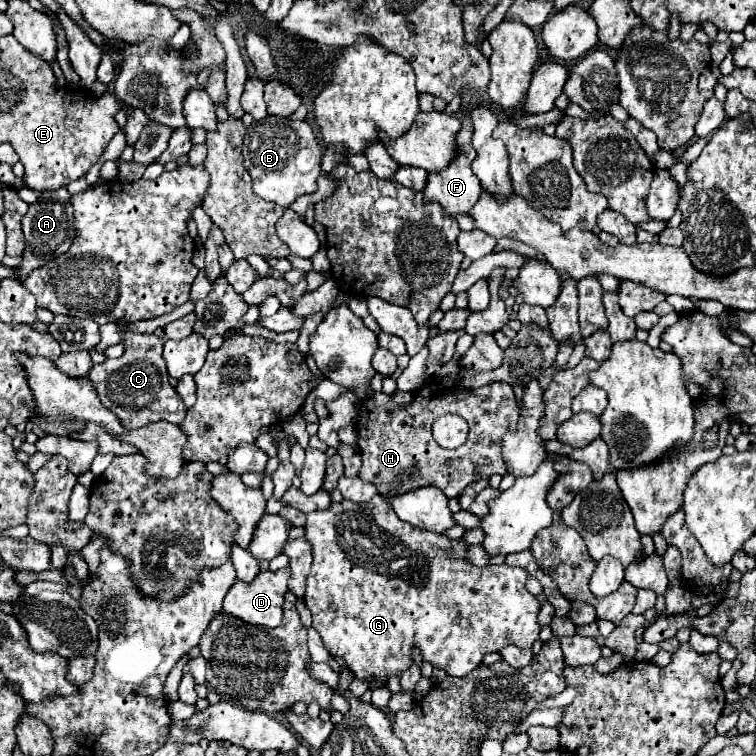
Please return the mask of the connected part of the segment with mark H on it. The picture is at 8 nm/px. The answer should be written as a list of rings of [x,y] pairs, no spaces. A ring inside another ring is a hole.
[[[428,379],[412,403],[404,407],[398,407],[390,395],[378,391],[362,403],[354,423],[362,457],[358,477],[374,483],[384,497],[402,495],[428,485],[442,489],[448,499],[458,497],[472,481],[506,473],[504,461],[500,461],[500,433],[508,429],[508,421],[516,421],[516,397],[508,383],[490,383],[470,391],[444,389],[444,383],[438,379]],[[446,413],[460,415],[470,427],[468,441],[458,449],[442,449],[432,439],[432,421]]]

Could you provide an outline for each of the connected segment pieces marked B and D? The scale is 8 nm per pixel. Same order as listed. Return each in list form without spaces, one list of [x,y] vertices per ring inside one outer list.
[[[270,115],[264,121],[254,121],[244,135],[244,167],[250,171],[254,193],[260,199],[272,201],[284,209],[290,207],[296,201],[296,197],[314,193],[316,179],[320,175],[322,151],[324,151],[324,143],[306,121],[292,121],[292,119],[280,119],[280,117],[270,117]]]
[[[288,569],[278,571],[278,573],[272,573],[272,571],[258,573],[256,579],[250,583],[236,581],[224,597],[224,613],[250,625],[278,627],[282,621],[282,603],[284,603],[286,589],[288,589]]]

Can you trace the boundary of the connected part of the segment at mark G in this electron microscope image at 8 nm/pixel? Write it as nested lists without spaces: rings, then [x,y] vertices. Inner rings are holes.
[[[376,495],[372,497],[372,501],[360,505],[360,503],[352,503],[342,499],[340,503],[332,503],[328,509],[322,511],[314,511],[306,515],[306,539],[312,545],[312,569],[310,575],[306,579],[306,593],[304,593],[304,603],[312,613],[312,627],[320,633],[324,647],[328,649],[328,653],[332,657],[344,659],[348,669],[354,673],[354,677],[358,679],[380,679],[380,681],[388,681],[388,677],[392,675],[402,675],[404,669],[408,669],[408,665],[412,665],[412,645],[418,645],[422,651],[424,661],[430,661],[434,667],[444,669],[448,675],[454,677],[464,677],[466,673],[470,673],[472,669],[476,669],[482,663],[482,657],[486,653],[494,653],[500,651],[504,645],[516,645],[520,649],[530,649],[532,643],[538,639],[540,633],[540,625],[538,625],[538,611],[540,605],[536,601],[536,597],[532,593],[528,593],[524,589],[524,583],[528,579],[528,573],[524,573],[524,569],[512,569],[508,565],[490,565],[490,567],[472,567],[466,561],[466,549],[468,545],[464,545],[464,541],[458,539],[448,539],[446,535],[436,535],[436,533],[428,533],[422,529],[416,529],[404,521],[400,521],[396,517],[396,513],[392,513],[392,507],[388,507],[388,503]]]

